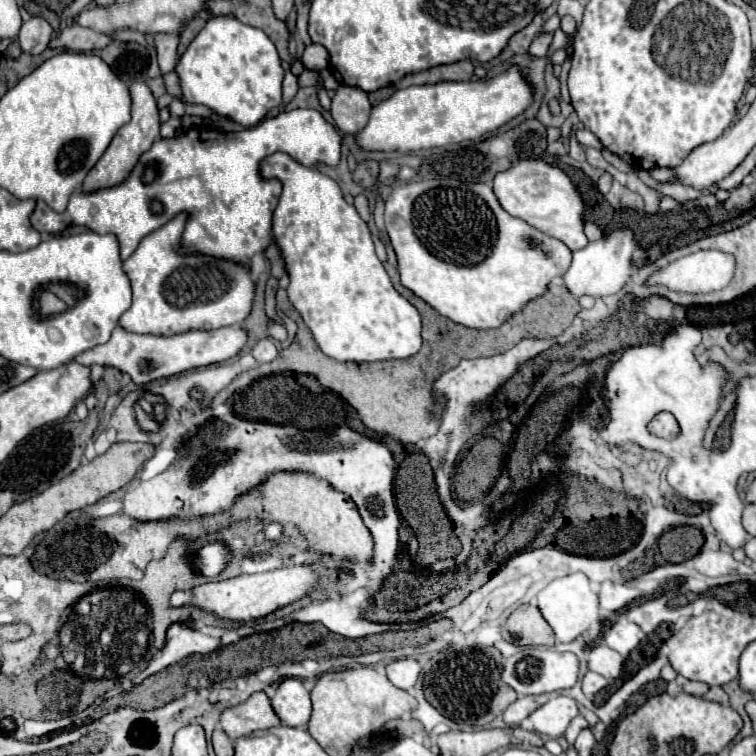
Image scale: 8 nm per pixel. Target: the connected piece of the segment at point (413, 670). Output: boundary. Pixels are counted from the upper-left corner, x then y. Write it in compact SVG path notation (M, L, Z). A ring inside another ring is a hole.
M415 658L393 660L385 668L387 668L387 678L391 680L391 684L395 684L401 690L413 688L417 678L419 678L419 674L421 674L421 666L417 664Z

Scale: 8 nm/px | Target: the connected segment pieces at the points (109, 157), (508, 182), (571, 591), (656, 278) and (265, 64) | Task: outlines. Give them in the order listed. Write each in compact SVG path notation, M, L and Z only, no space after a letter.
M133 82L129 86L131 90L131 100L133 100L133 108L131 108L131 122L125 124L113 138L113 142L109 144L109 148L105 150L105 154L99 158L99 162L93 166L93 170L87 174L81 190L83 192L97 192L101 188L111 188L111 186L119 186L121 182L125 182L133 170L133 166L139 162L141 154L147 152L153 142L159 136L159 112L157 112L157 104L155 98L151 94L151 90L143 84L143 82Z
M541 158L519 160L517 164L511 164L507 170L495 174L493 192L503 210L507 210L515 218L525 220L537 230L561 240L563 244L567 244L569 250L581 250L589 242L583 232L585 202L571 178L561 168L551 166Z
M569 574L553 580L537 594L537 608L553 628L559 642L571 642L585 630L589 630L591 624L599 622L599 598L585 574Z
M697 250L693 254L687 254L683 258L677 258L669 262L667 266L655 270L647 280L645 286L665 286L675 292L687 292L687 294L707 294L725 288L735 274L735 258L721 250Z
M211 16L203 30L179 56L175 74L187 104L203 104L245 128L257 126L269 110L281 106L281 84L285 70L269 36L233 16Z

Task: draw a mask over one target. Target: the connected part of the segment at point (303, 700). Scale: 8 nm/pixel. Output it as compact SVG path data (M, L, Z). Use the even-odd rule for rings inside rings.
M285 678L279 682L271 706L285 726L305 728L311 716L311 698L299 678Z

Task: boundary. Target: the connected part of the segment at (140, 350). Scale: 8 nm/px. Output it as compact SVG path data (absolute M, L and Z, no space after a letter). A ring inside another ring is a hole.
M117 326L107 344L81 352L79 356L75 356L75 362L83 364L83 366L93 366L93 364L113 366L113 368L129 374L129 378L137 386L143 386L153 380L181 374L181 372L187 372L187 370L193 370L199 366L225 362L241 352L241 348L247 342L247 336L249 336L249 332L241 326L231 326L231 328L227 326L227 328L219 328L219 330L209 330L209 332L189 330L189 332L181 332L175 336L153 336L153 334L141 336L141 334L133 334L133 332L127 332L121 326Z

